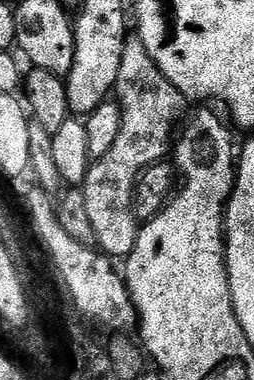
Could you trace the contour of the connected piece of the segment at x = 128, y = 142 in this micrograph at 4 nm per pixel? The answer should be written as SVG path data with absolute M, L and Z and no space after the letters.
M138 38L128 39L125 54L121 54L121 70L117 73L113 96L123 115L121 130L105 158L88 167L81 187L98 251L108 258L126 258L137 242L141 227L133 210L135 184L146 168L160 163L166 157L163 155L172 151L173 137L185 116L185 98L161 74Z

